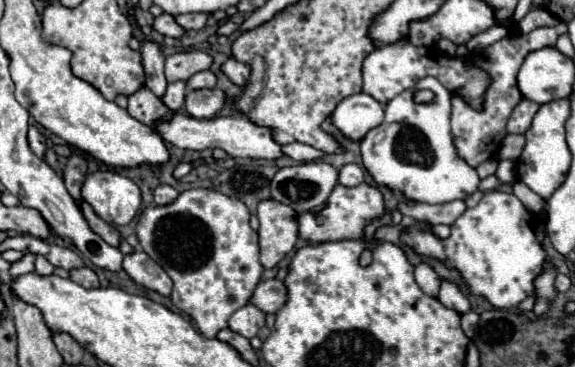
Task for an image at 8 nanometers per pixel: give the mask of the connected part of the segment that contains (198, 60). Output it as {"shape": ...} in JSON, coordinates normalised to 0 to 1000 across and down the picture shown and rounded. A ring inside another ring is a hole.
{"shape":[[[330,136],[330,142],[310,142],[289,158],[289,218],[292,223],[306,223],[317,218],[323,223],[330,207],[337,207],[341,196],[362,191],[369,174],[369,153],[348,136]]]}

